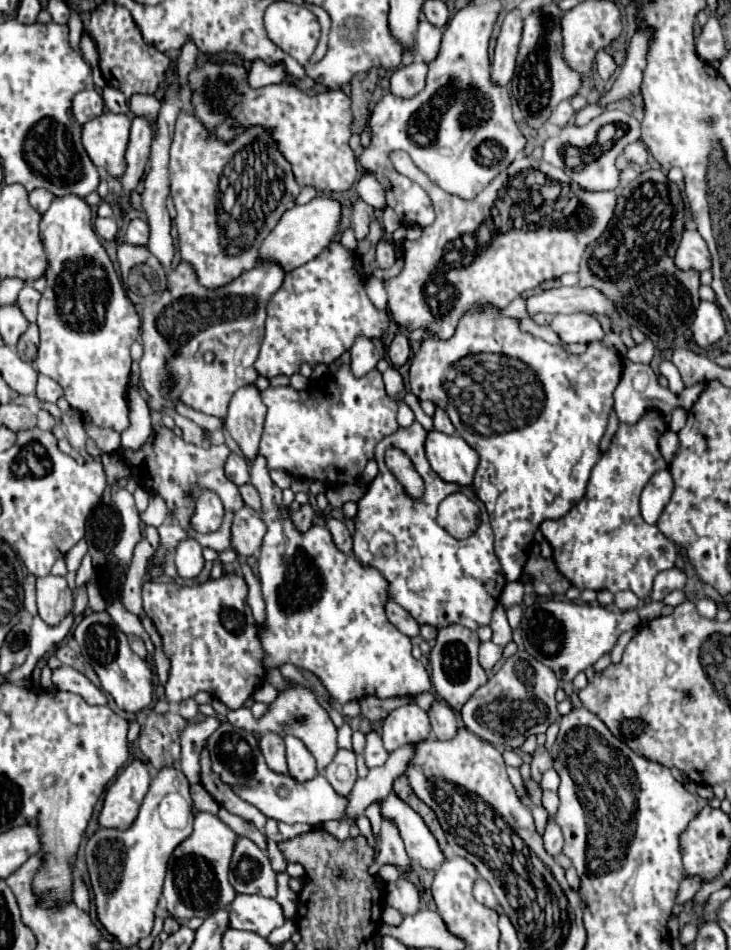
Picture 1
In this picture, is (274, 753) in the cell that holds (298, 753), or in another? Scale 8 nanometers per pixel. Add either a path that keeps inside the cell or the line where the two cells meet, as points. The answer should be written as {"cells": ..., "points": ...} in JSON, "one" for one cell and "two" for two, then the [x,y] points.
{"cells":"two","points":[[282,736],[285,744],[285,755],[287,758],[289,775]]}

